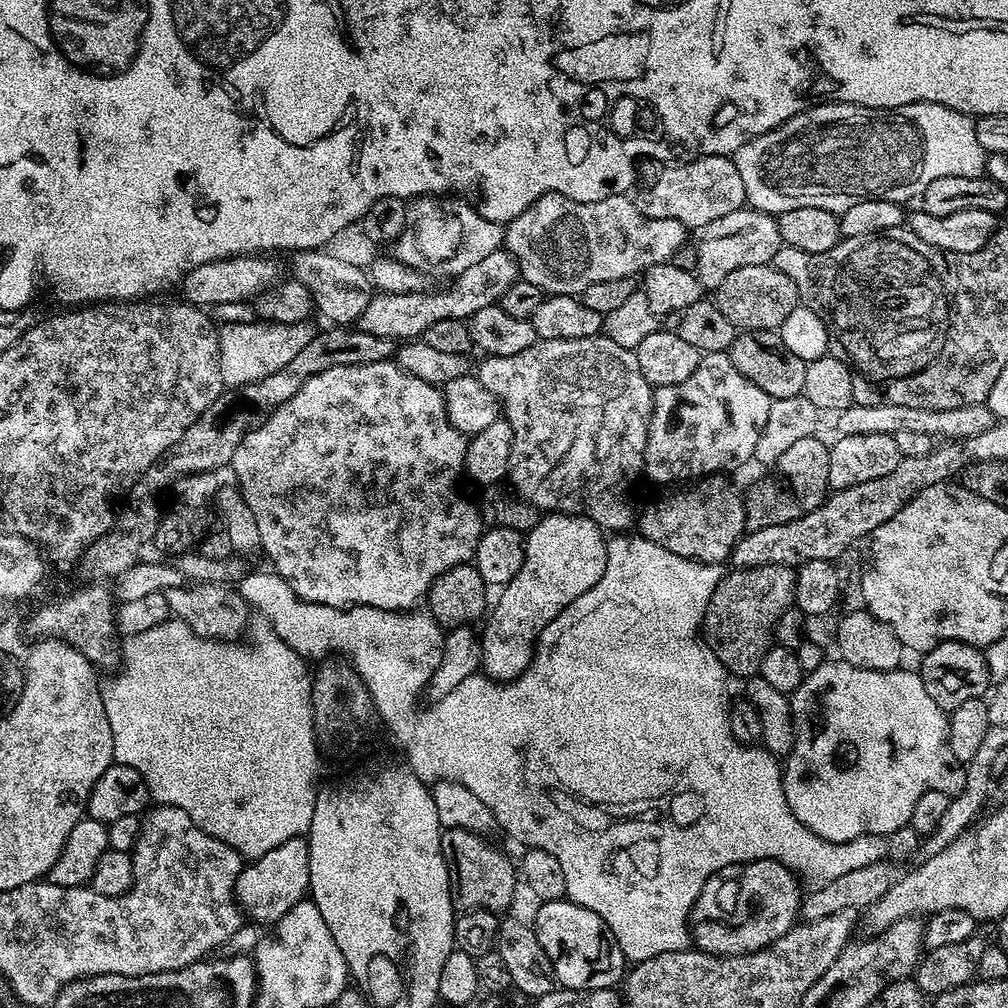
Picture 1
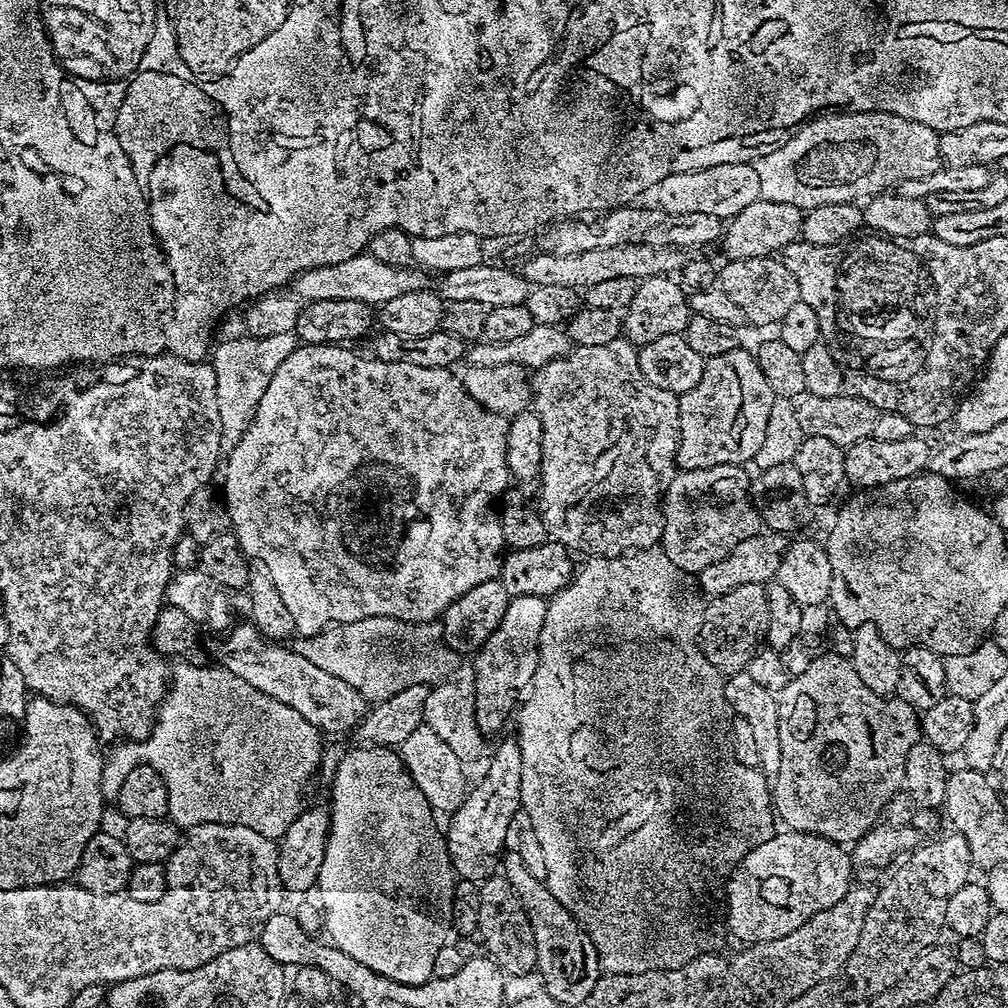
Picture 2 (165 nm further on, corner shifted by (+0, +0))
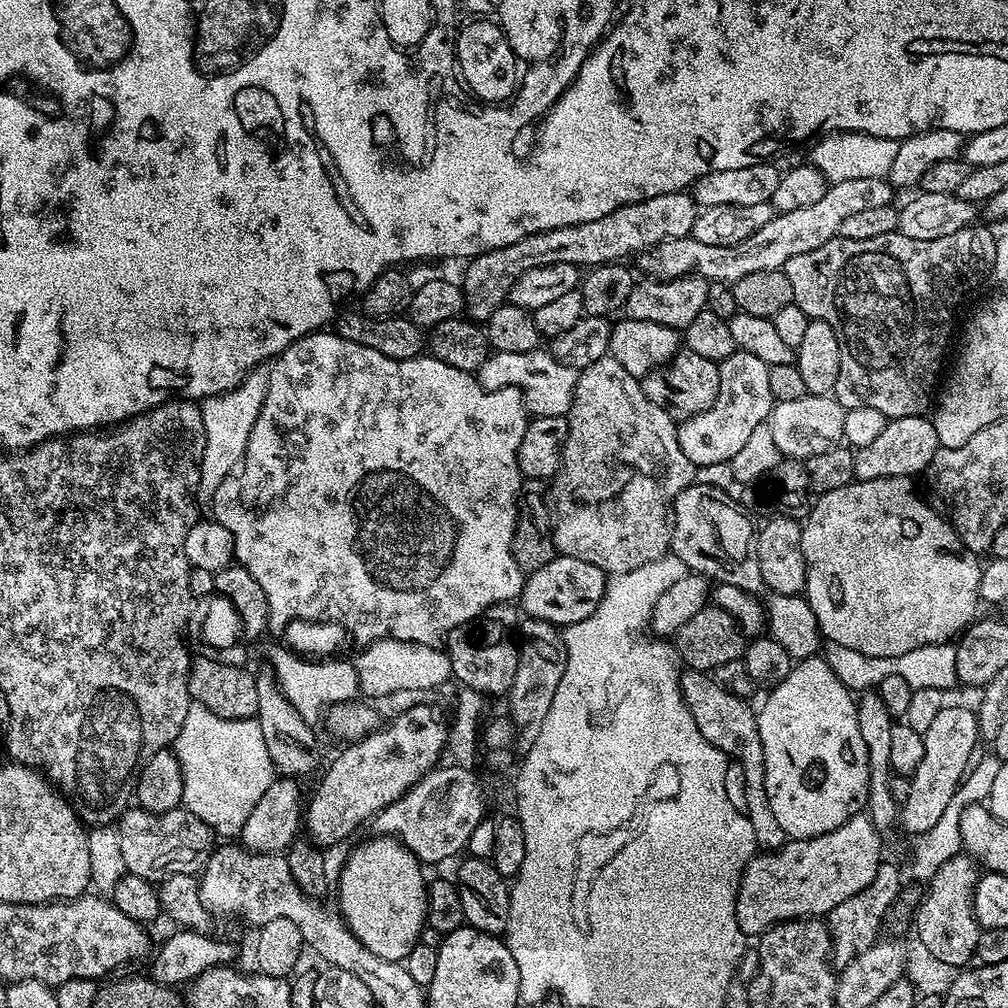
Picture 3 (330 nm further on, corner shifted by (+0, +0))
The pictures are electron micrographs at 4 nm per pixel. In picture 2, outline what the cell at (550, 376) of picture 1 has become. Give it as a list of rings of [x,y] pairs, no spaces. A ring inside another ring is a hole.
[[[617,338],[606,342],[606,346],[586,346],[585,348],[573,347],[562,358],[558,358],[554,362],[546,362],[541,368],[535,369],[530,376],[530,408],[536,413],[538,422],[542,430],[542,440],[539,456],[538,481],[540,480],[540,504],[538,503],[538,511],[542,518],[542,526],[544,527],[545,537],[553,544],[561,544],[567,548],[569,553],[585,552],[585,557],[594,556],[622,556],[633,550],[643,550],[651,548],[660,539],[660,525],[662,523],[662,493],[674,472],[674,461],[676,458],[676,444],[680,441],[680,396],[670,390],[662,390],[658,386],[654,386],[650,382],[646,382],[646,378],[642,374],[642,370],[638,366],[638,358],[640,357],[637,345],[631,344],[630,341]]]

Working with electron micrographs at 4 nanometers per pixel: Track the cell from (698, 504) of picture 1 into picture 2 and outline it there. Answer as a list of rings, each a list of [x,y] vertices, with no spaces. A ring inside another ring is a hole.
[[[735,464],[710,466],[698,470],[677,471],[669,479],[662,493],[662,523],[660,525],[659,547],[664,556],[670,558],[675,568],[685,574],[695,573],[705,568],[710,562],[720,560],[728,549],[743,540],[745,536],[755,536],[761,531],[760,516],[754,510],[750,499],[750,484],[739,467]]]

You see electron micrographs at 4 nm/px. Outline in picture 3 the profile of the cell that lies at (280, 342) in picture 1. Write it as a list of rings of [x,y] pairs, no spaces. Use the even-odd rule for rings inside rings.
[[[267,367],[254,368],[234,390],[225,392],[223,396],[210,396],[200,404],[202,426],[206,426],[206,446],[202,454],[198,493],[201,501],[211,501],[214,490],[218,490],[226,477],[239,469],[250,442],[250,430],[254,430],[254,422],[258,422],[262,402],[266,402],[268,374]]]

